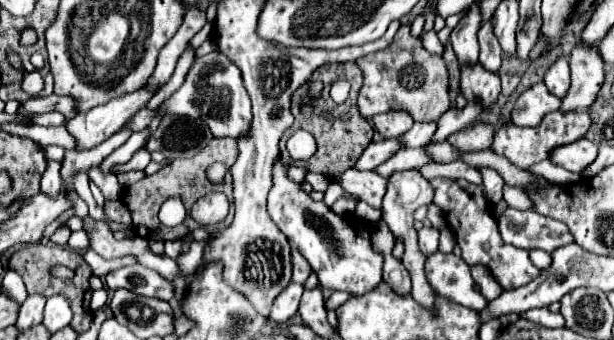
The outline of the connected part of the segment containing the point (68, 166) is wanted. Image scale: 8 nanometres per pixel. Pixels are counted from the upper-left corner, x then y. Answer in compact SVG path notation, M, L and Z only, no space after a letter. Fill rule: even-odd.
M119 130L117 134L113 134L109 140L105 140L101 146L91 148L91 150L67 150L63 164L61 164L61 174L71 178L75 172L87 172L91 166L97 166L103 162L103 158L107 154L111 154L115 148L119 148L127 138L129 138L129 130Z

